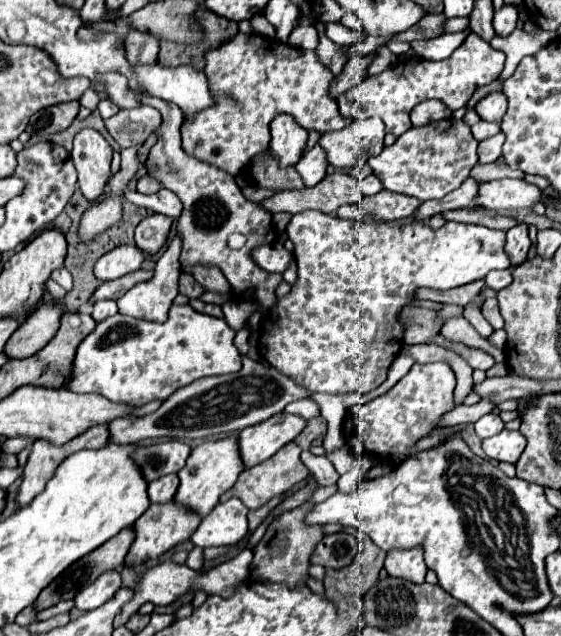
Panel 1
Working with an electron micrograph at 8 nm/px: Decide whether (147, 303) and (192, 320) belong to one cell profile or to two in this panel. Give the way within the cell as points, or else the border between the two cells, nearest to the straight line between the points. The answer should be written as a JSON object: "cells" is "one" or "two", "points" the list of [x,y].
{"cells":"two","points":[[118,312],[121,315],[162,323],[168,319],[168,314],[173,304]]}

